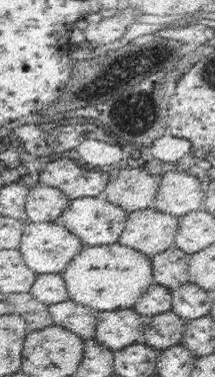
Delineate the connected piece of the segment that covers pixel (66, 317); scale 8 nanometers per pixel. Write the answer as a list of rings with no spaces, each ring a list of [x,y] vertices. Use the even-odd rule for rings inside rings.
[[[62,301],[56,305],[50,305],[50,315],[56,325],[70,329],[78,337],[82,337],[82,339],[94,337],[96,319],[98,319],[98,313],[94,309],[88,309],[74,301]]]

